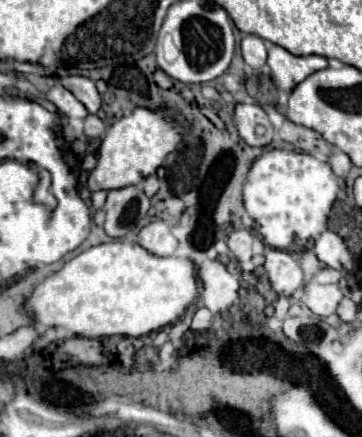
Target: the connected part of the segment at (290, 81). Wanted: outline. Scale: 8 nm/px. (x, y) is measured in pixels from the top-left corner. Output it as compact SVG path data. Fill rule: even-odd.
M274 46L268 52L268 68L272 72L274 84L290 94L298 82L308 78L310 74L328 68L328 60L324 56L294 56L282 46Z

